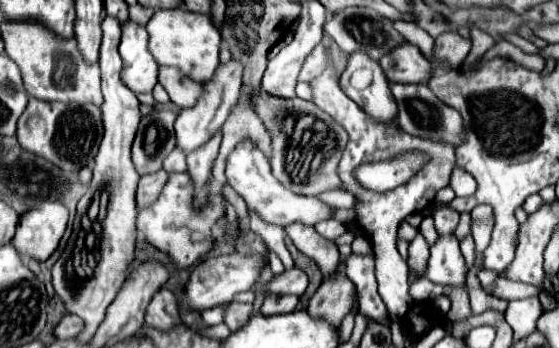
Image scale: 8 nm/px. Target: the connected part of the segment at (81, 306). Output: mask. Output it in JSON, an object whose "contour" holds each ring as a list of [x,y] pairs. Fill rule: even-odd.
{"contour":[[[103,19],[103,43],[99,55],[101,67],[101,91],[105,103],[103,111],[103,141],[99,145],[99,153],[95,157],[93,181],[87,193],[77,203],[77,215],[73,221],[73,233],[69,237],[67,249],[57,259],[53,267],[53,287],[65,309],[73,315],[79,315],[85,321],[85,329],[95,327],[105,317],[107,307],[113,297],[121,289],[125,281],[125,269],[135,253],[135,191],[139,183],[139,173],[131,161],[131,143],[137,133],[137,125],[141,119],[139,101],[131,89],[127,89],[121,79],[121,57],[119,57],[119,41],[121,27],[117,19]],[[95,205],[97,211],[91,211]]]}

